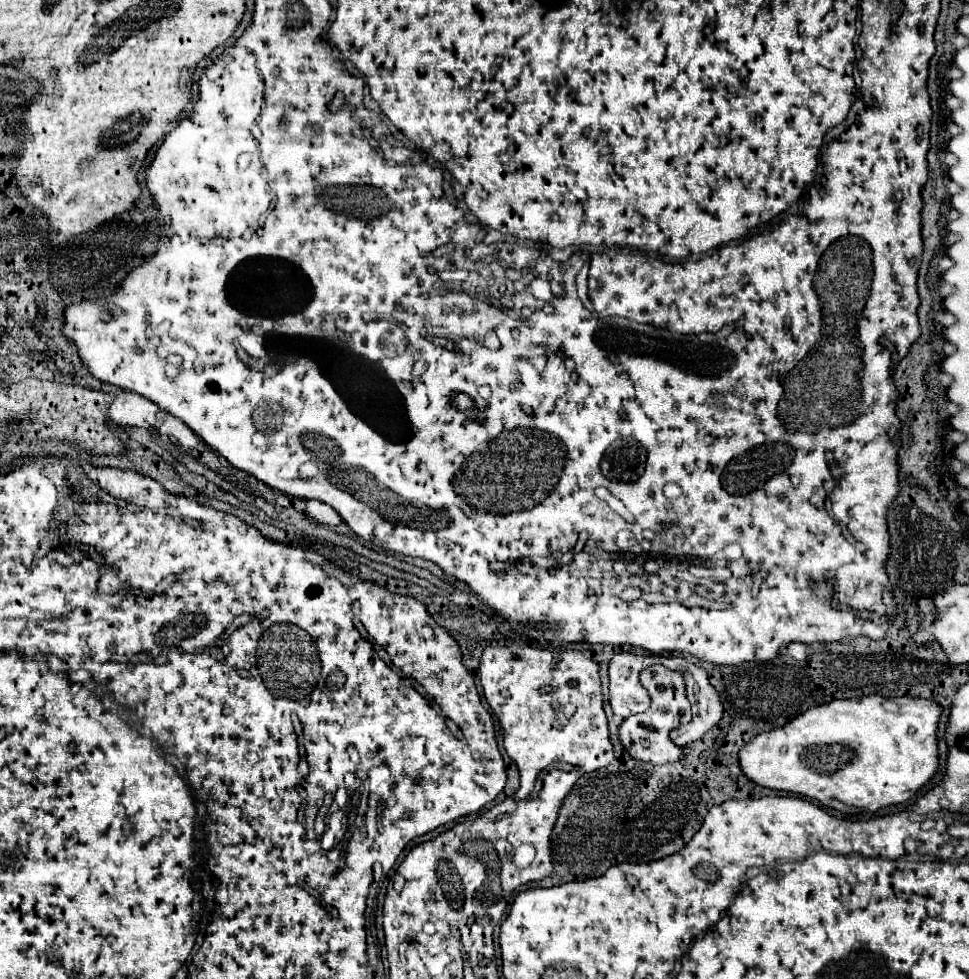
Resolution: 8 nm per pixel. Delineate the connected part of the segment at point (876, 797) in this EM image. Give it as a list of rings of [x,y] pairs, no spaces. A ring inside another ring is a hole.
[[[863,696],[833,700],[809,708],[781,728],[757,734],[739,750],[741,772],[755,784],[819,800],[825,808],[857,814],[857,808],[877,812],[891,804],[903,804],[937,772],[937,722],[941,706],[921,698]]]

